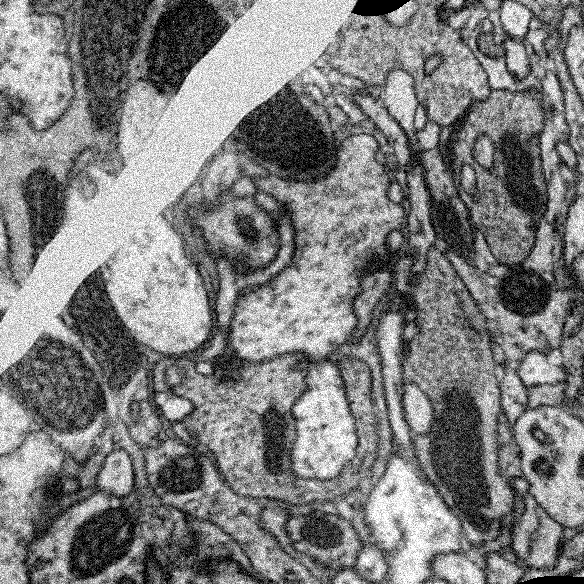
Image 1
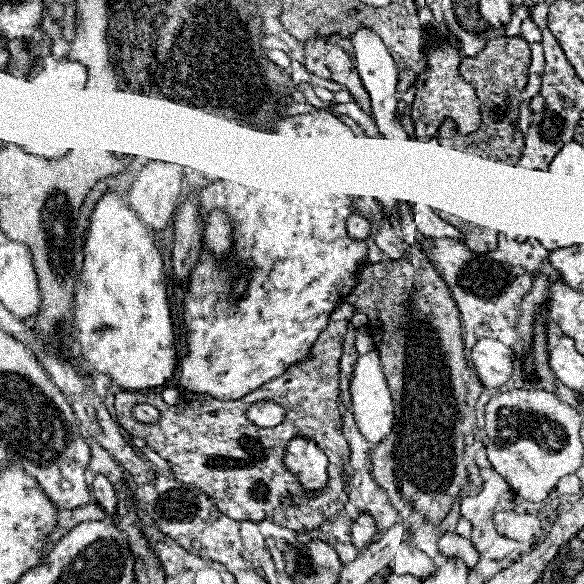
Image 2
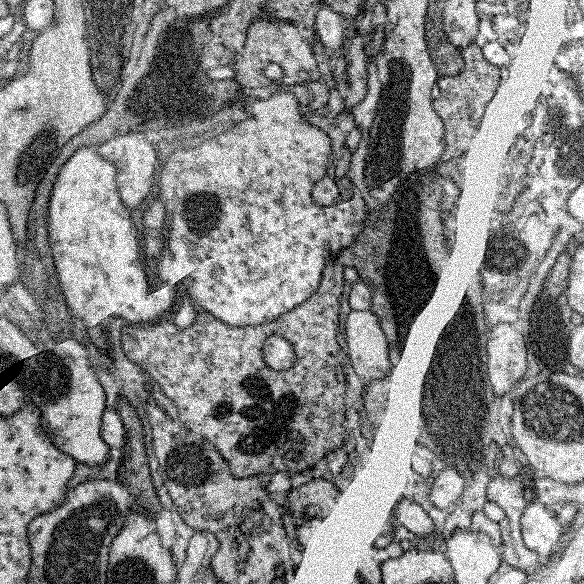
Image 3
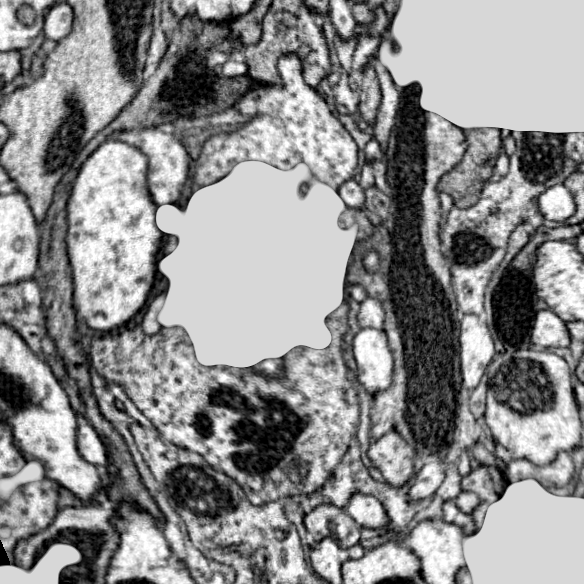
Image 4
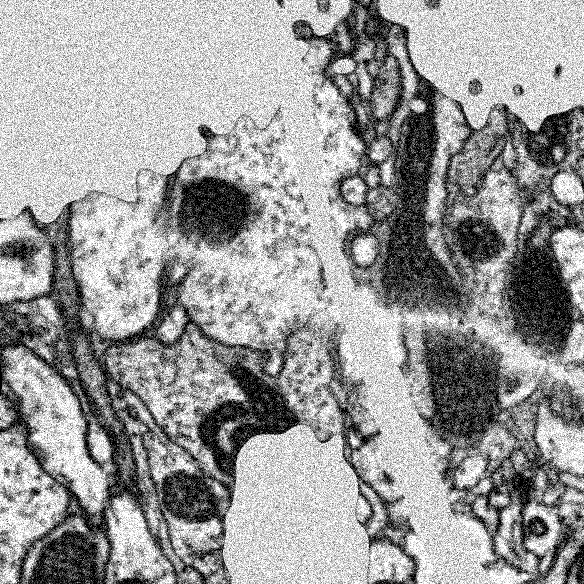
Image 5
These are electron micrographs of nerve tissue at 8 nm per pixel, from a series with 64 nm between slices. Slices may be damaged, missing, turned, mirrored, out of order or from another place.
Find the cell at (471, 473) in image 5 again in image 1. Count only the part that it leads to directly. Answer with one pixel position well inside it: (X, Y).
(372, 566)

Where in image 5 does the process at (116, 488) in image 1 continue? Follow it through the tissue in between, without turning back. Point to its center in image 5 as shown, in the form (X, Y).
(100, 445)

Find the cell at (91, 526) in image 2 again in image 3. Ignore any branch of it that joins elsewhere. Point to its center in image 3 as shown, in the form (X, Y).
(71, 548)

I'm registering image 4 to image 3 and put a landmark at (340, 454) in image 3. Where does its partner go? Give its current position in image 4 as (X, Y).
(347, 478)

